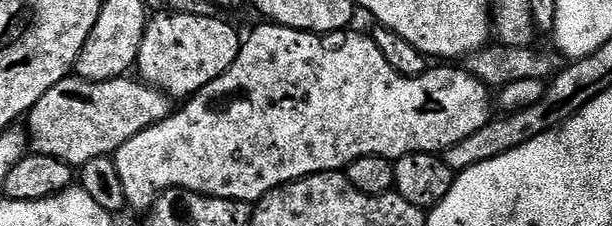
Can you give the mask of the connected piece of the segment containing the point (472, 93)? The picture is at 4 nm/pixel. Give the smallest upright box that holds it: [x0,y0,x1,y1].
[113,21,493,209]

